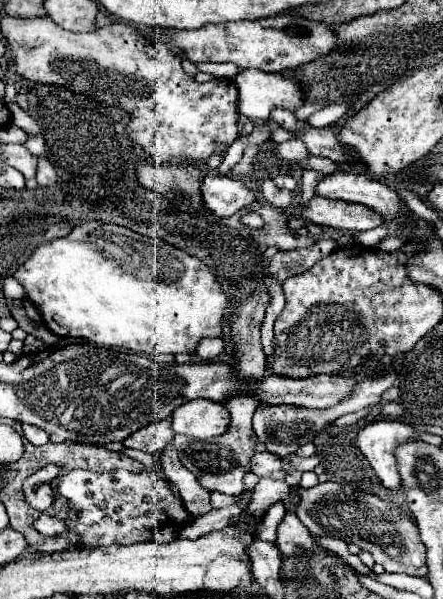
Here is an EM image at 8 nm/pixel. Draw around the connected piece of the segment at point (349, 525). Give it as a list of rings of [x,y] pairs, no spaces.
[[[319,483],[311,489],[299,489],[299,503],[295,509],[299,521],[309,529],[311,535],[339,537],[347,543],[359,545],[369,551],[375,563],[383,565],[387,573],[407,573],[423,577],[427,575],[425,545],[419,539],[417,525],[401,509],[389,509],[385,501],[375,495],[361,493],[351,485]]]

